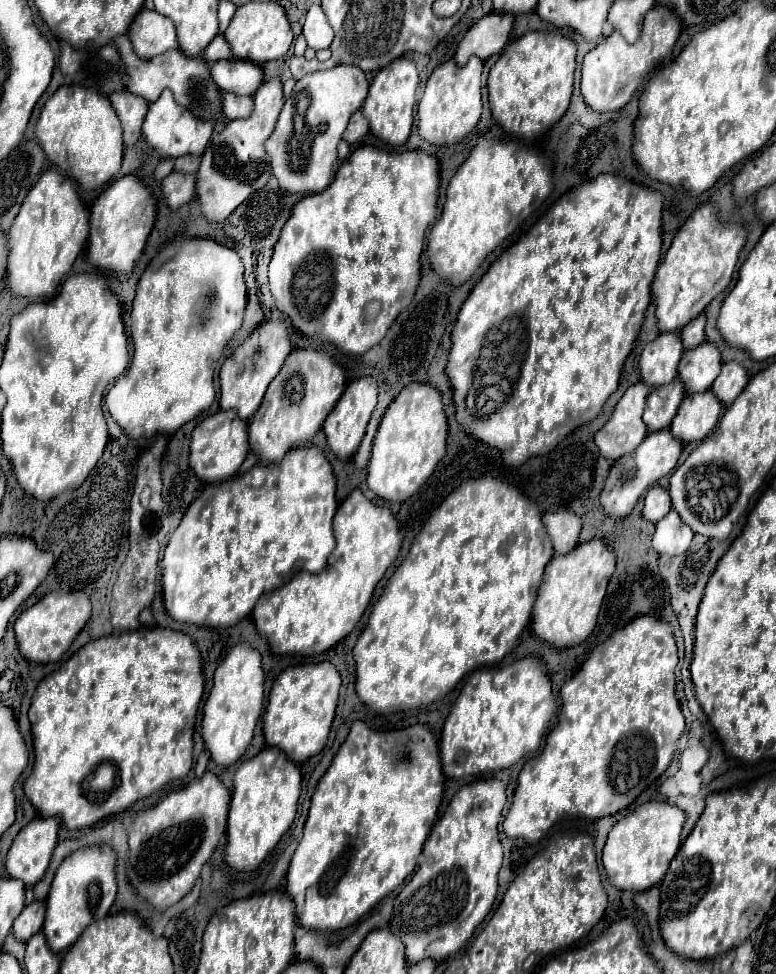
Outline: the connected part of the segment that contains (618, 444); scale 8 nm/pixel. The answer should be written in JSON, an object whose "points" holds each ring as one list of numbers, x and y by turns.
{"points":[[644,383,628,387,614,407,610,421,596,433,594,441,606,459,616,461,644,441,646,425,642,421,642,411,648,393,650,387]]}

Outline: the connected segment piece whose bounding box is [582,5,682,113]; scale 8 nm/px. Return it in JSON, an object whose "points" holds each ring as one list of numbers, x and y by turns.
{"points":[[656,5,646,13,642,35,636,43,626,43,618,31,612,31,604,43,596,45,582,65,582,95,584,101,600,113,620,111,644,83,644,79,658,67,664,55,672,53,672,47,680,35,682,23,670,7]]}

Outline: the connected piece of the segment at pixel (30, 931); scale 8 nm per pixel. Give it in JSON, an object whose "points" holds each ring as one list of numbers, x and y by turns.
{"points":[[34,901,26,905,20,913,20,917,14,921,12,935,18,941,28,941,32,935,36,935,42,929,44,923,44,913,46,913,46,903,44,901]]}

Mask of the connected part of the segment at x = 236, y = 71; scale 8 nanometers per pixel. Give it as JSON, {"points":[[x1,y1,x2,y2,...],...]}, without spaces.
{"points":[[222,59,210,67,212,79,224,91,236,95,252,95,264,83,264,69,252,61]]}

